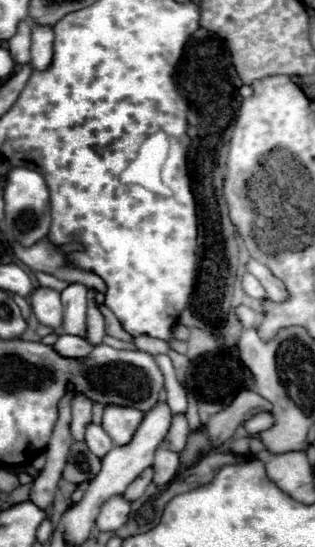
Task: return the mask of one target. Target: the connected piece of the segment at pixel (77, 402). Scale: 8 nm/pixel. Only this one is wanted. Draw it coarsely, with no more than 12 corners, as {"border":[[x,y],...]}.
{"border":[[84,396],[72,400],[70,432],[84,442],[92,422],[92,402]]}

